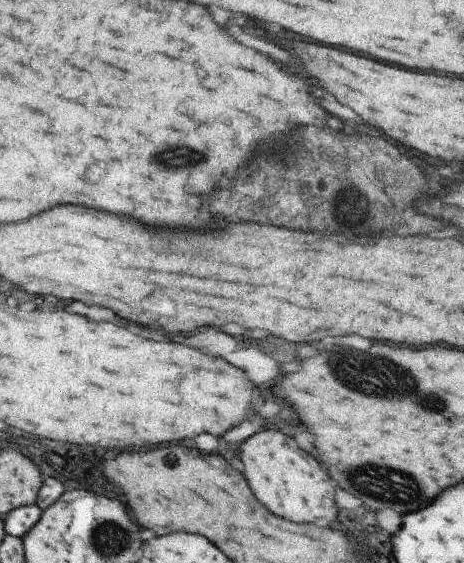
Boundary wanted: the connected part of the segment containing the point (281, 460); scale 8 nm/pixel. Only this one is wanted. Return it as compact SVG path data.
M270 429L260 431L240 445L240 459L244 465L242 475L254 497L274 515L296 523L312 523L316 519L332 521L336 517L330 477L312 457L302 453L290 437Z

